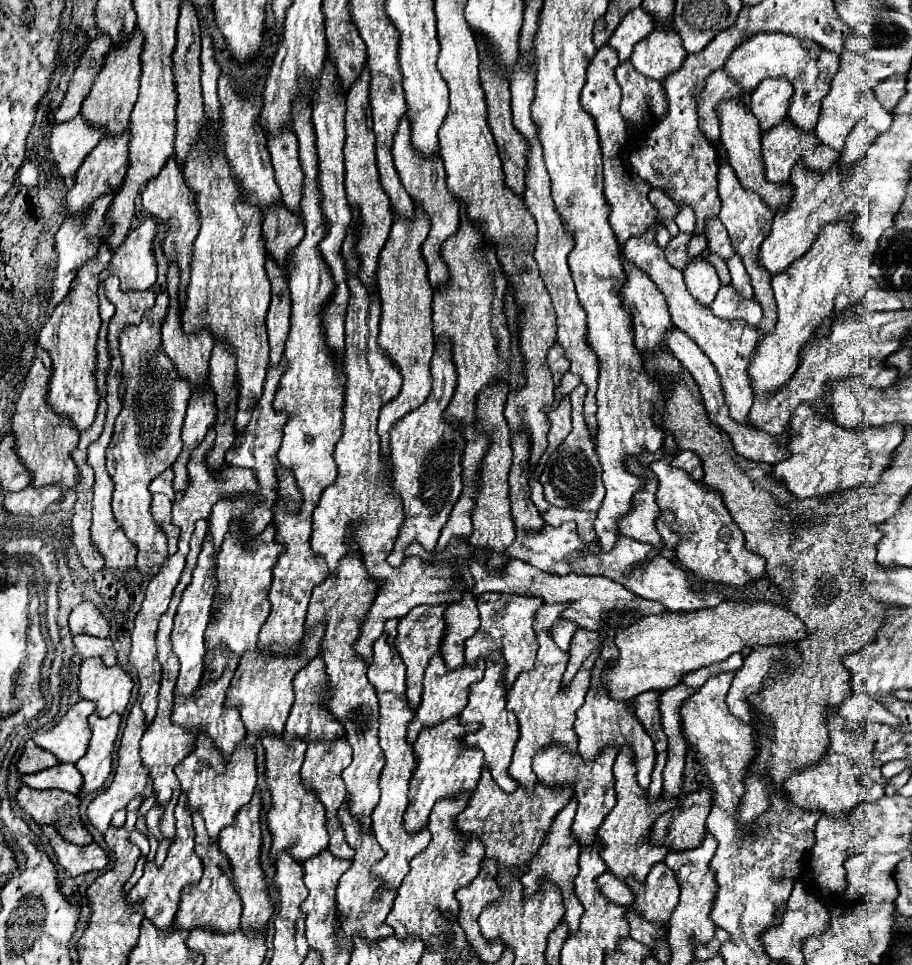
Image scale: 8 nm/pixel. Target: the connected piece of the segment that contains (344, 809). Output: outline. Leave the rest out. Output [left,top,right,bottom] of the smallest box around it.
[336,798,396,946]

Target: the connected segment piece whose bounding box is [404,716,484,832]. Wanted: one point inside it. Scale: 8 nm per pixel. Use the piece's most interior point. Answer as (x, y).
(446, 767)

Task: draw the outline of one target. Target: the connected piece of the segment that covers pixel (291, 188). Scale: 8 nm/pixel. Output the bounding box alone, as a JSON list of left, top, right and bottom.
[268,130,302,214]

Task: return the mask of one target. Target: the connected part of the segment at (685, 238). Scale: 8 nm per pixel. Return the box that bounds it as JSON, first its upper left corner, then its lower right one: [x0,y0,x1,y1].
[664,234,692,268]

